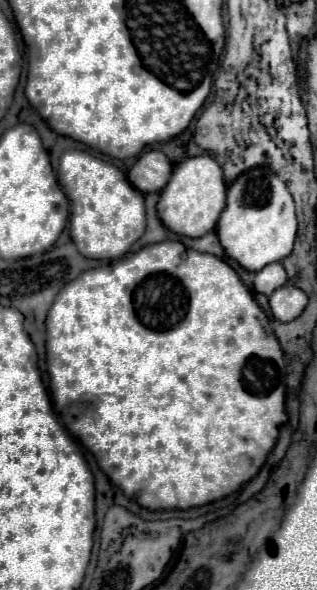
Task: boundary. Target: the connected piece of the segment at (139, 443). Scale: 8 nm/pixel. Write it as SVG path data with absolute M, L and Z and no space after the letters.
M165 240L149 244L135 254L101 265L93 270L85 270L73 282L69 282L55 298L46 317L45 335L47 374L42 376L57 418L67 426L69 434L75 436L95 458L99 468L119 486L129 498L135 498L141 506L149 510L187 510L193 506L203 506L219 500L227 494L239 490L249 482L259 468L265 464L269 452L273 450L281 424L287 422L285 414L285 358L277 338L265 334L267 316L261 306L251 296L249 288L241 282L237 272L221 258L185 248L181 242Z

